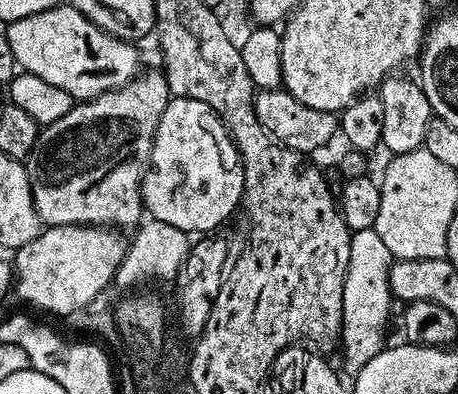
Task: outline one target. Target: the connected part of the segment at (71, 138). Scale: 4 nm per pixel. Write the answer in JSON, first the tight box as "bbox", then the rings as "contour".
{"bbox":[23,68,171,227],"contour":[[[160,68],[138,72],[121,89],[112,89],[89,101],[78,101],[63,119],[44,126],[38,132],[35,147],[23,164],[33,192],[35,211],[46,226],[99,225],[102,227],[136,227],[143,220],[141,180],[149,166],[151,147],[159,119],[167,107],[171,94],[164,72]]]}

